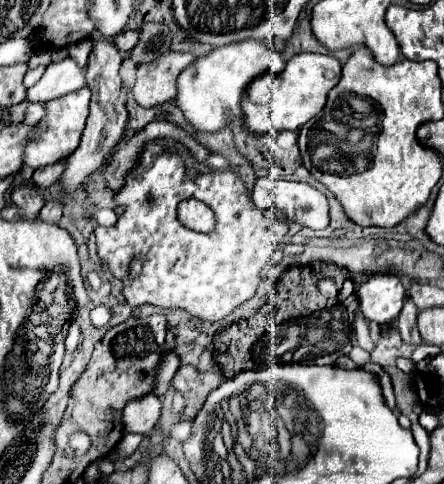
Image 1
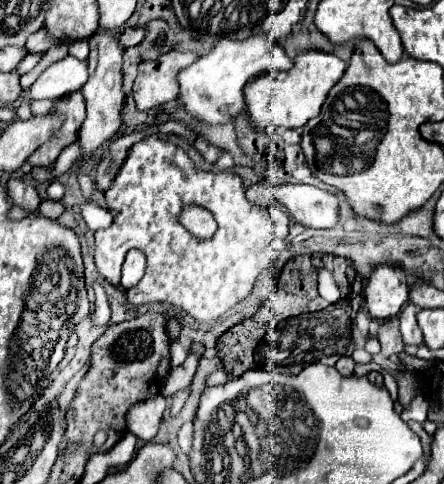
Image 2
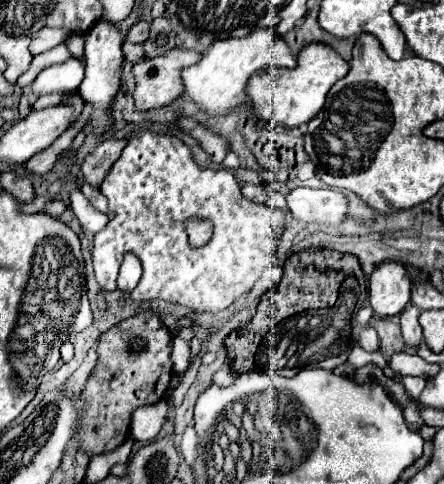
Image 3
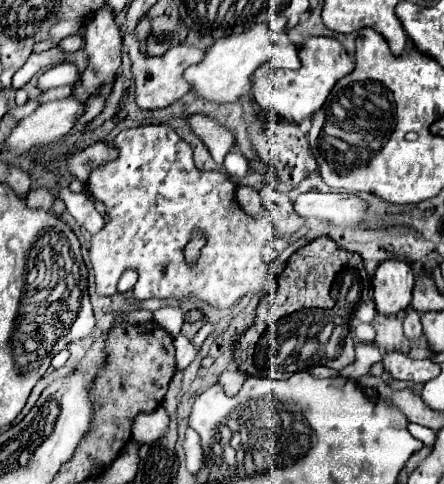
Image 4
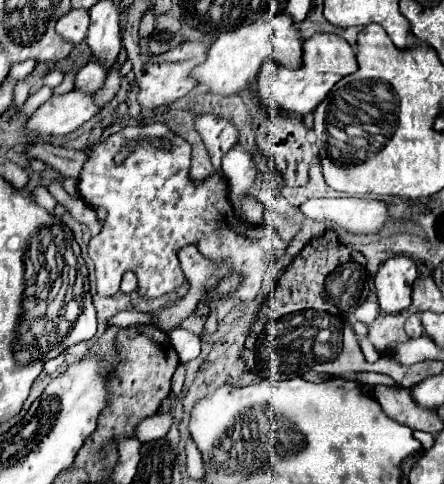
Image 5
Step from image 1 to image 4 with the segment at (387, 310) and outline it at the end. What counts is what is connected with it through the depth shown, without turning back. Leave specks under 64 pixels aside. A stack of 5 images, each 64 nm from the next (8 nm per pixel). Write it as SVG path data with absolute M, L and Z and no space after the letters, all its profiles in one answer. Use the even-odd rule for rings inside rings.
M386 260L378 266L374 278L374 302L380 314L398 314L410 306L414 272L404 260Z

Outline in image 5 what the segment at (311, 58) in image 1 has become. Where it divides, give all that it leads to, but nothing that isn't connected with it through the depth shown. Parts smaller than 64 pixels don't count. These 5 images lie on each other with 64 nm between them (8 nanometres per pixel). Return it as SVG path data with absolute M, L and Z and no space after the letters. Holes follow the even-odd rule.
M314 34L304 44L306 46L304 46L304 56L302 56L302 66L298 70L276 66L276 70L270 76L264 76L258 80L258 94L268 106L296 112L302 116L306 112L312 112L324 100L324 96L328 96L328 92L338 80L358 70L356 54L352 46L336 34Z

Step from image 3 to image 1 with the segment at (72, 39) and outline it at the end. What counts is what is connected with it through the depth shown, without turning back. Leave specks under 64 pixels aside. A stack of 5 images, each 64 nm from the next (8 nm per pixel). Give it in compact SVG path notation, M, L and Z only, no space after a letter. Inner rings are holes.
M84 40L84 42L80 42L80 44L72 44L72 46L68 48L68 54L70 54L80 66L86 66L90 50L92 50L92 48L88 48L88 40Z

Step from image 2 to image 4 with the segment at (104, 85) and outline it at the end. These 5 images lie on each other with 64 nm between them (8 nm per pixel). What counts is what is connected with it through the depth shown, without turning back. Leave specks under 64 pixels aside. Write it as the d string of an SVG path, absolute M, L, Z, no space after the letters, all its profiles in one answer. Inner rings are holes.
M110 6L98 8L88 20L84 48L88 52L88 70L82 76L84 88L92 94L98 92L100 84L112 82L122 62L122 36L116 24L116 14Z

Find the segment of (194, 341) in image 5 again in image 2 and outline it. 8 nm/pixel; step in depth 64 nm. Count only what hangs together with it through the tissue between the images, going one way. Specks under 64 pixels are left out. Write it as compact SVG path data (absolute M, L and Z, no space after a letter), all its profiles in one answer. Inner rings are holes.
M176 340L176 342L172 344L172 352L170 352L170 362L172 362L172 366L182 366L184 360L186 360L186 356L188 356L188 348L182 346L182 344Z

